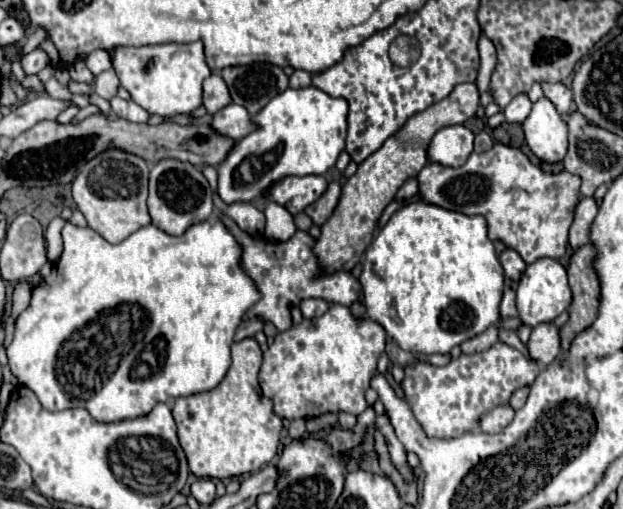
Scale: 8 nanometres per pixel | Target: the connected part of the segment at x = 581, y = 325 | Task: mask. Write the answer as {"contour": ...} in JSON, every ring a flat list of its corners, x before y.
{"contour":[[588,243,580,247,568,267,568,279,572,289,572,305,568,309,570,319,560,329,562,349,566,351,574,337,582,333,590,323,594,323,594,315,598,315,598,273,594,271,594,245]]}

